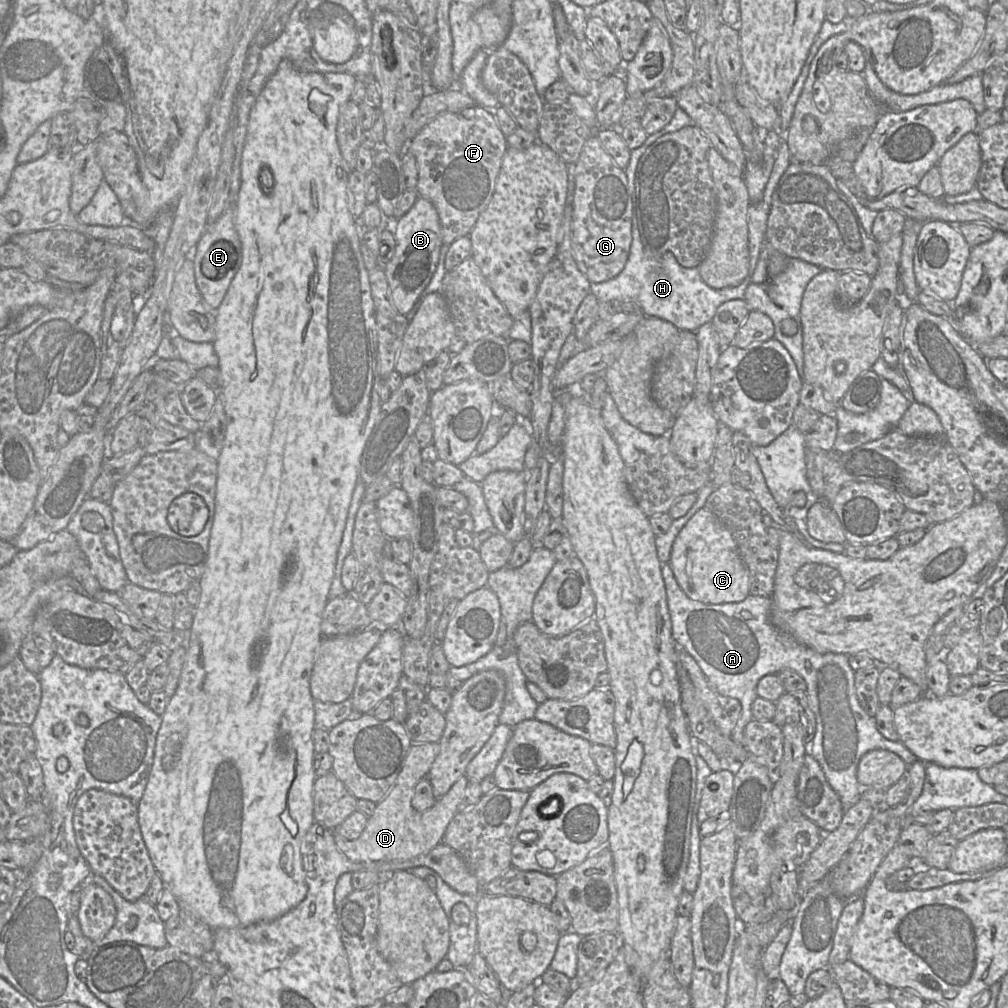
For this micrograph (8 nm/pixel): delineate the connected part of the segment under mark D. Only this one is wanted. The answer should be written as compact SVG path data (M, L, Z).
M439 742L413 743L394 785L387 795L376 804L375 811L369 817L360 837L355 840L347 840L333 831L337 847L350 861L408 860L428 852L442 842L450 821L459 811L469 779L466 775L461 776L431 808L424 812L415 810L412 806L412 798L416 785L421 779L428 776L439 752Z

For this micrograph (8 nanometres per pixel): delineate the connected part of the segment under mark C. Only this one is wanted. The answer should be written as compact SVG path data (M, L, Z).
M705 507L676 536L668 561L683 592L704 604L742 602L750 595L750 573L730 530Z

